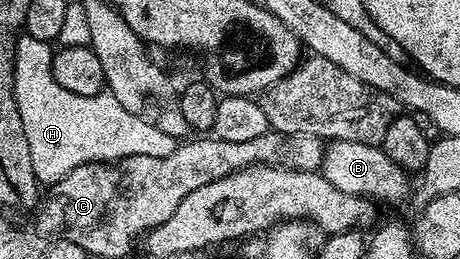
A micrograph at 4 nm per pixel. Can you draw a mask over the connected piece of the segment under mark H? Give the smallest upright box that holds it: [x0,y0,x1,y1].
[16,34,178,186]

